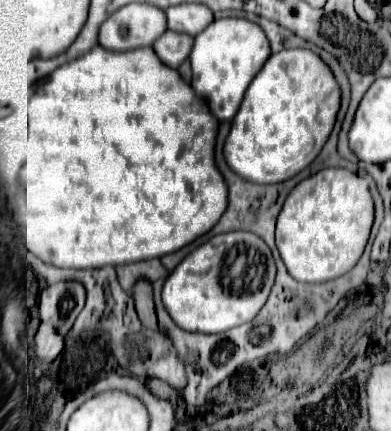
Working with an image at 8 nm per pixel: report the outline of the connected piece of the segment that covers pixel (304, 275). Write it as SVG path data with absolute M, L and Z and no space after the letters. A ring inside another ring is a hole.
M328 167L298 183L276 223L276 245L288 273L302 283L324 283L346 275L362 257L374 223L368 181L342 167Z

